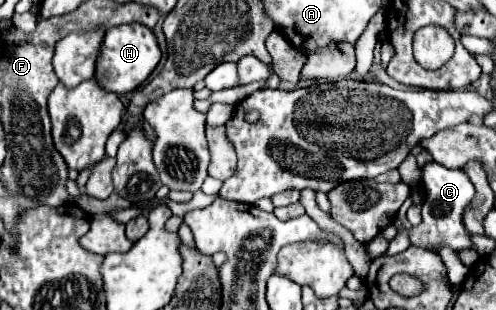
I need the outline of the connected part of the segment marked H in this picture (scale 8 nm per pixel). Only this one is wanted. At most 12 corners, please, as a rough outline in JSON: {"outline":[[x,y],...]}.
{"outline":[[133,23],[103,37],[93,79],[125,95],[151,75],[161,51]]}

